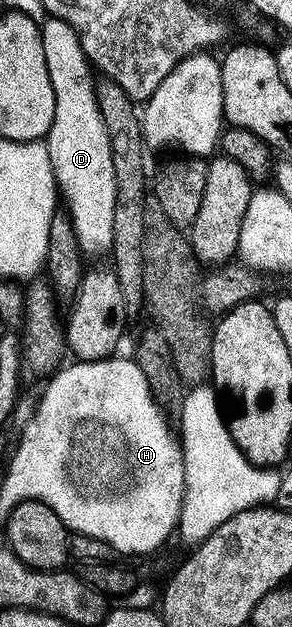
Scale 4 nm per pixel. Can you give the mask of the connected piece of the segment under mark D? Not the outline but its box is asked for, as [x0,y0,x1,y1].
[41,17,115,256]

